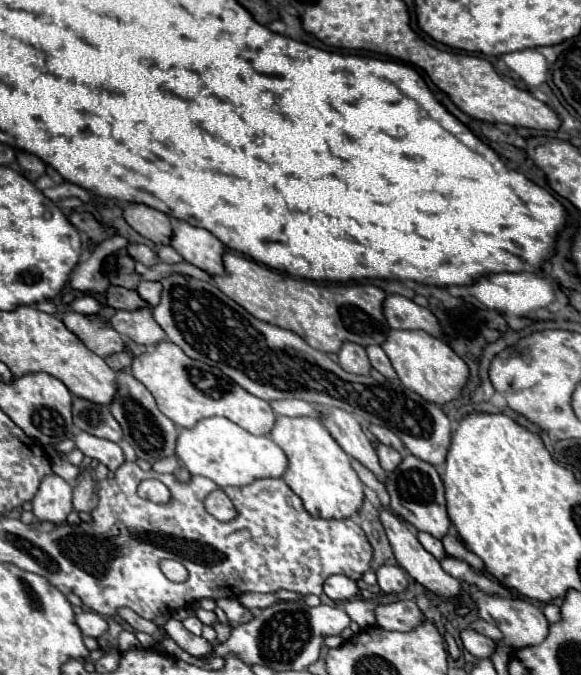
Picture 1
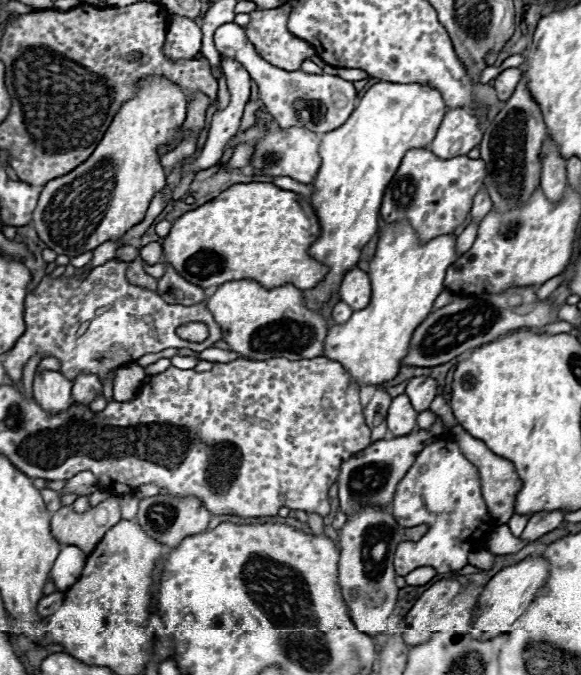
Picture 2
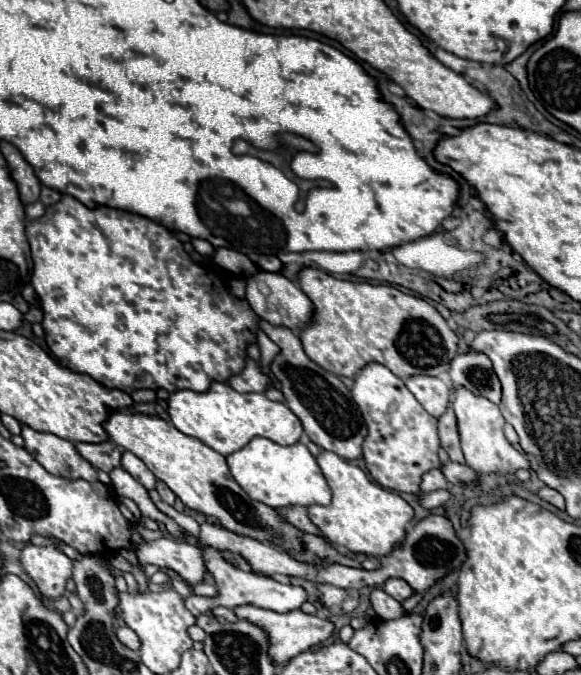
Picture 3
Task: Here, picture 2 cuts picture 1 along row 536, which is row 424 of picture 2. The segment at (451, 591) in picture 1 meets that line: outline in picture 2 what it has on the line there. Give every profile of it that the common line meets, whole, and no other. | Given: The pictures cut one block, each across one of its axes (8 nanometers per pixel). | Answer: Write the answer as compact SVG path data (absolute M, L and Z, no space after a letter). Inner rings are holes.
M406 394L396 396L388 410L388 430L394 436L406 436L416 428L418 412L412 408L410 398Z

